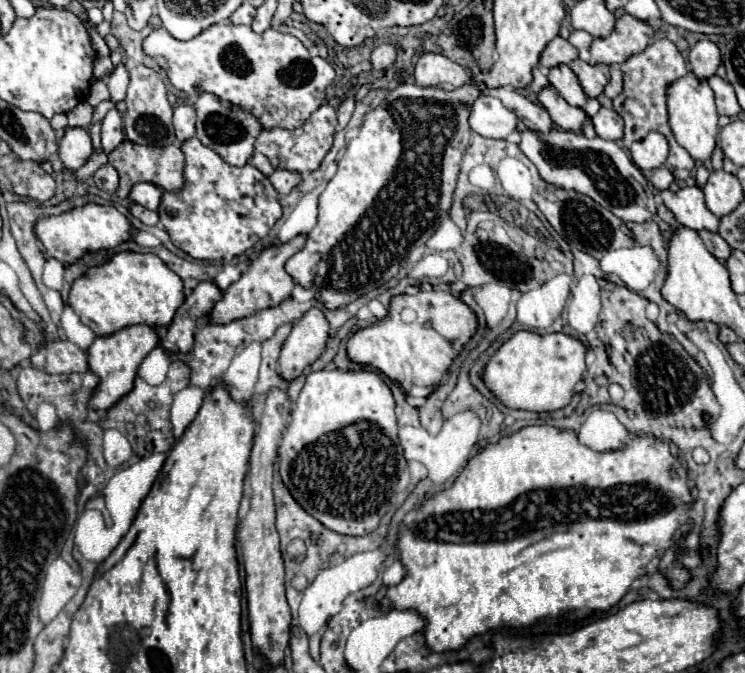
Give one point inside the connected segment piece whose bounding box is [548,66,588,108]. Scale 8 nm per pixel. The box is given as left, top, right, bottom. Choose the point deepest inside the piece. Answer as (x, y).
(562, 78)

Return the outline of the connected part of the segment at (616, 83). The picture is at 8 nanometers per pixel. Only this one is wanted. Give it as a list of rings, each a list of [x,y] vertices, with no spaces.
[[[612,70],[612,78],[610,78],[610,82],[606,84],[604,94],[606,94],[608,98],[614,98],[614,96],[618,96],[620,92],[622,92],[622,72],[620,72],[620,70]]]

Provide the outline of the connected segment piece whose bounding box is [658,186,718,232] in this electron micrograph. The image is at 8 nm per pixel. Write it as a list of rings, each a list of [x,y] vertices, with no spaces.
[[[686,186],[678,192],[672,190],[660,190],[658,196],[662,202],[674,212],[676,220],[692,230],[708,228],[712,232],[718,230],[718,218],[706,208],[704,192],[698,186]]]

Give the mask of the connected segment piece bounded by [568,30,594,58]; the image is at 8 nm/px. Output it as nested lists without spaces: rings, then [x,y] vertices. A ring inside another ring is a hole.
[[[574,30],[572,34],[570,34],[570,44],[574,46],[574,48],[578,48],[578,52],[580,52],[580,58],[586,58],[588,56],[588,50],[590,50],[590,44],[592,44],[592,36],[588,34],[588,32],[582,32],[582,30]]]

